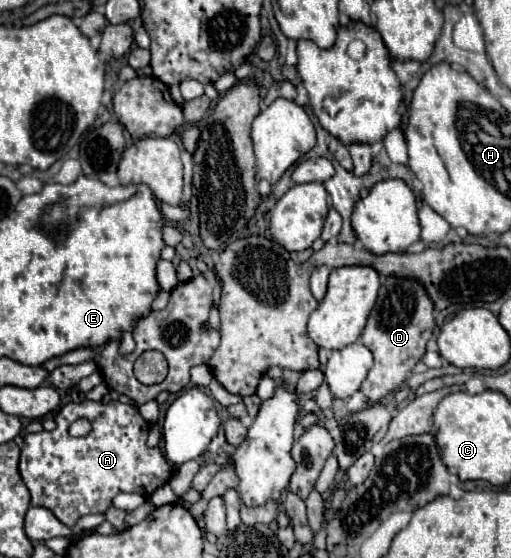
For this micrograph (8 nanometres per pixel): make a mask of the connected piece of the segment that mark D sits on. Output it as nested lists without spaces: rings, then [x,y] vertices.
[[[386,276],[382,280],[374,310],[370,312],[362,330],[362,344],[374,354],[374,366],[360,388],[370,402],[380,402],[410,376],[414,364],[424,356],[434,328],[434,302],[428,296],[424,284],[416,278]]]

